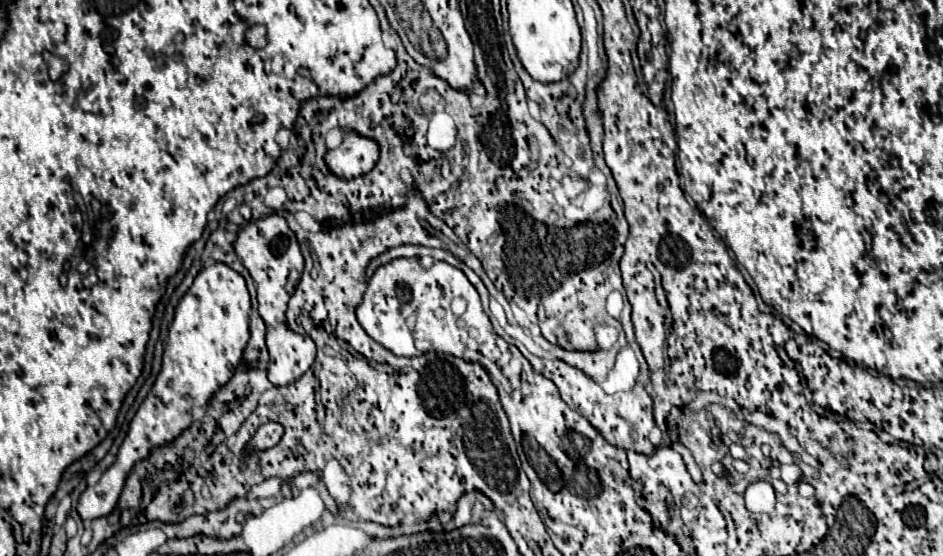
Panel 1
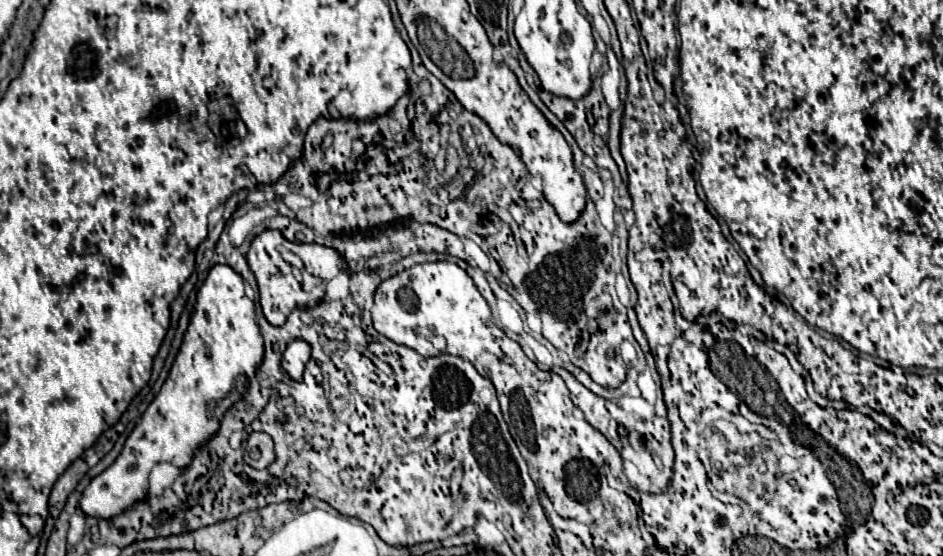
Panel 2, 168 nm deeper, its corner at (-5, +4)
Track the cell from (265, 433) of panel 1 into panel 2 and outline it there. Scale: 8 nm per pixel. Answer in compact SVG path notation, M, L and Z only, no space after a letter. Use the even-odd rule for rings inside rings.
M252 432L244 448L244 460L256 470L266 470L276 460L272 438L264 432Z

